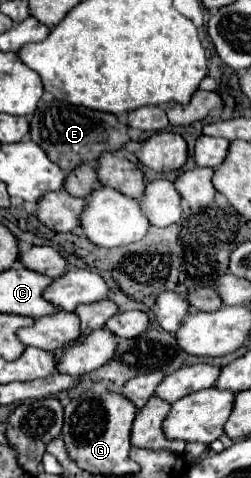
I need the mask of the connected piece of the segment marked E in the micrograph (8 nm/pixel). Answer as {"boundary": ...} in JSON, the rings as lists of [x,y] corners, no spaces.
{"boundary":[[[41,102],[31,118],[31,140],[37,142],[55,164],[63,168],[63,172],[75,170],[83,162],[99,160],[105,152],[121,150],[131,138],[127,134],[129,126],[121,122],[115,114],[89,110],[85,106],[73,106],[69,102]]]}

